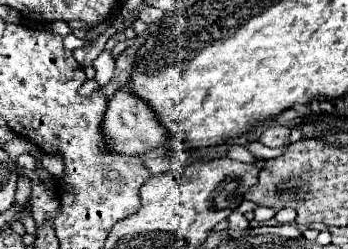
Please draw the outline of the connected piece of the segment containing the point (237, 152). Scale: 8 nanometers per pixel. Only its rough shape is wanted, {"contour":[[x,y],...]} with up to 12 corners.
{"contour":[[232,145],[230,159],[258,163],[256,157],[240,145]]}

